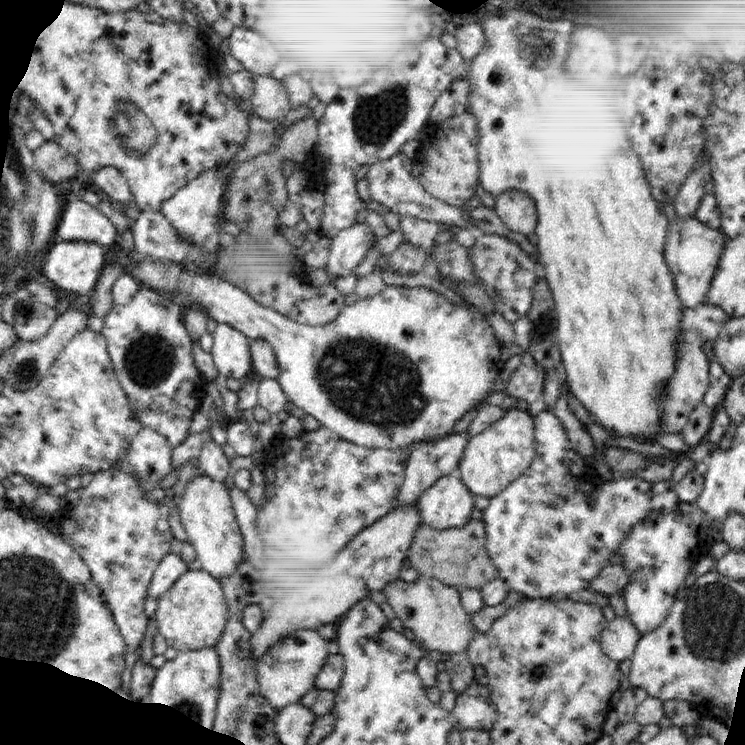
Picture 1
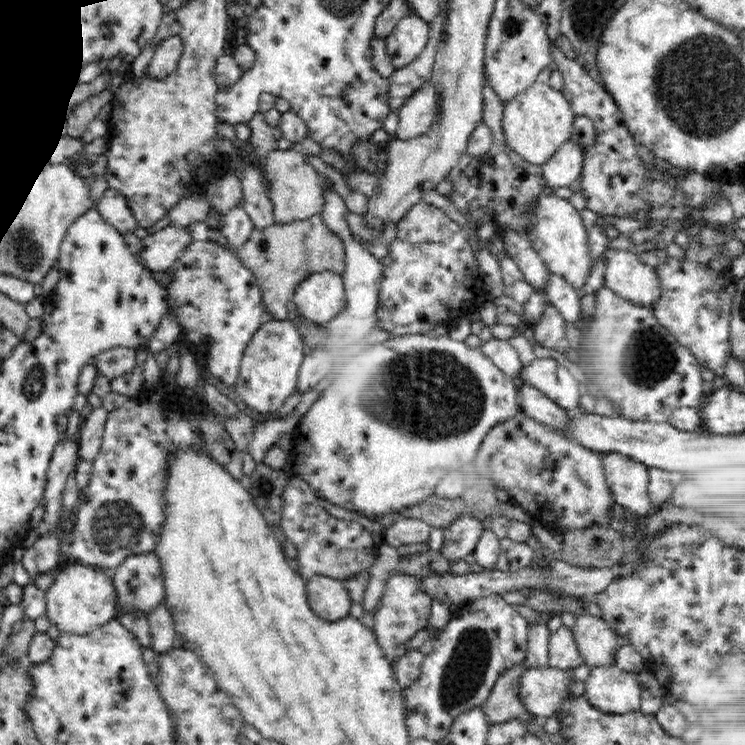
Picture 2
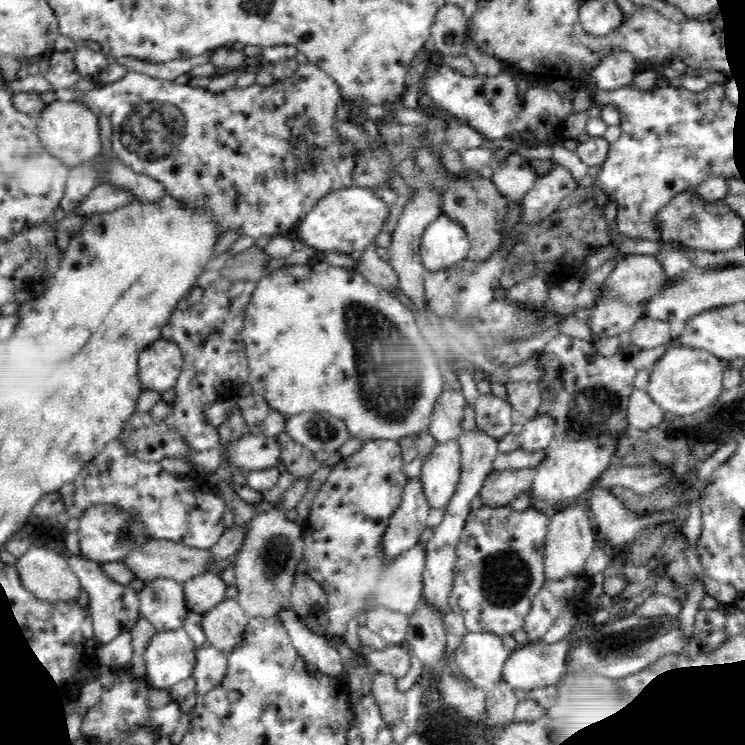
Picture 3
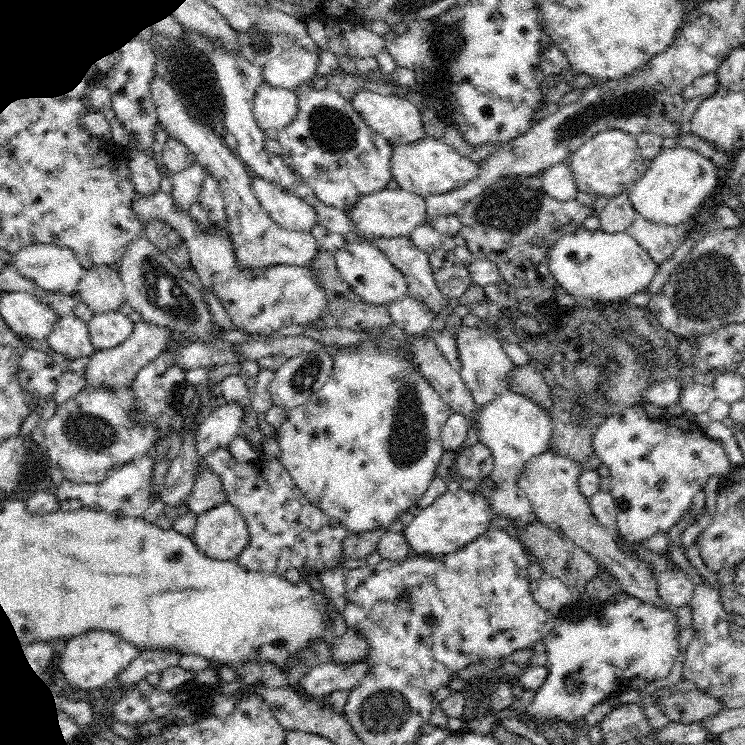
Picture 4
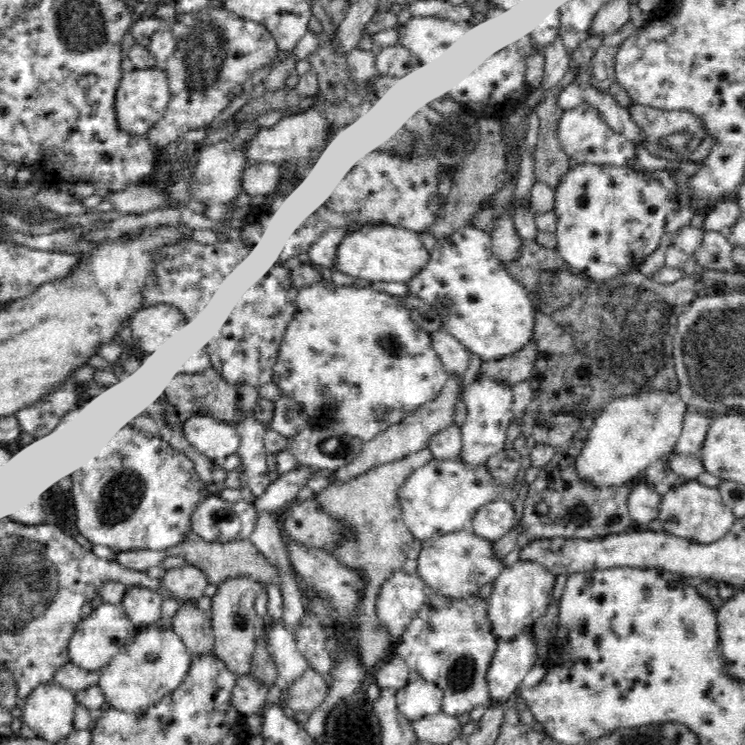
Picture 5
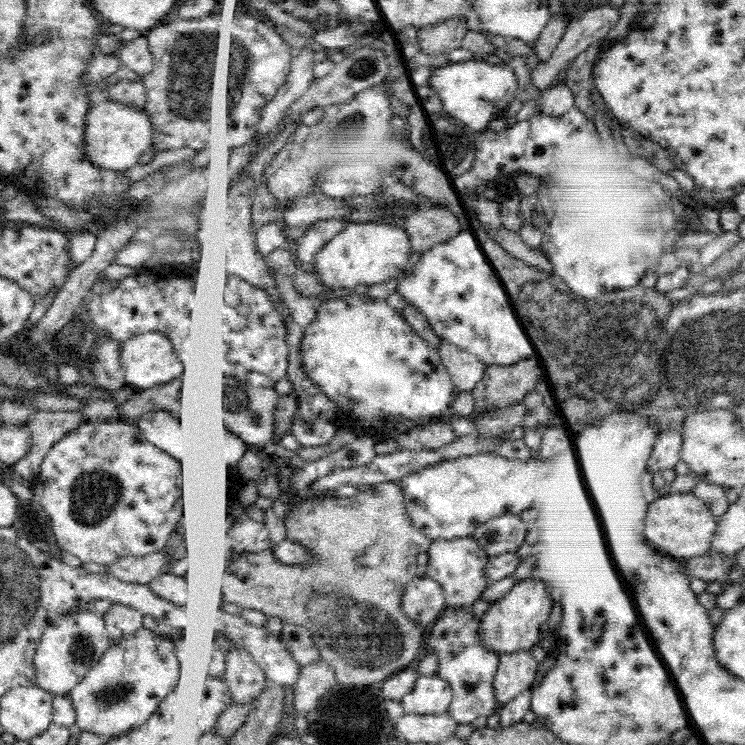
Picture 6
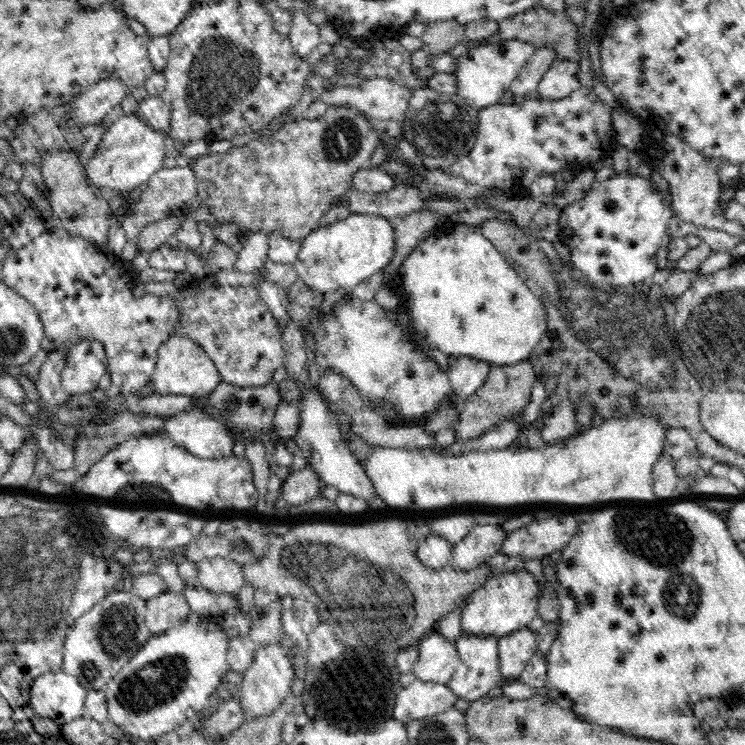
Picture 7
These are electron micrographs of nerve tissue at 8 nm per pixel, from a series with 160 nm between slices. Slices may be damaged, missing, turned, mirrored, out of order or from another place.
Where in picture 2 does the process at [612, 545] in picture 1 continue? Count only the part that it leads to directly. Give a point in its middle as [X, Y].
[222, 303]

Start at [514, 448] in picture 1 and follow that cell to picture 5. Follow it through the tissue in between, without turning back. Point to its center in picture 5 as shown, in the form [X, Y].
[381, 254]

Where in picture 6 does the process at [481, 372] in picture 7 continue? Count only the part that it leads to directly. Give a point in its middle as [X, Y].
[466, 371]

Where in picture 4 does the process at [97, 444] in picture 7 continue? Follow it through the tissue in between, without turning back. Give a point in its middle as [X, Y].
[209, 490]

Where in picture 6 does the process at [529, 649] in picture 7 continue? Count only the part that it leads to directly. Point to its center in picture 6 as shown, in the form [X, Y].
[515, 675]

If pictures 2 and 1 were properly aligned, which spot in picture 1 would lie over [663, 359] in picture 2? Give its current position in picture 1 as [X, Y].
[115, 353]

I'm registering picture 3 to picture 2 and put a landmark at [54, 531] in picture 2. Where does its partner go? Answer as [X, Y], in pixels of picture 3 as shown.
[123, 67]

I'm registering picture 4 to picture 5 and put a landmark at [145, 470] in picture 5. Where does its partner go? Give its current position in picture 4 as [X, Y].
[128, 435]

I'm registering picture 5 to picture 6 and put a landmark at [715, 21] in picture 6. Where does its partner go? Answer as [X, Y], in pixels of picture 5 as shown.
[733, 21]

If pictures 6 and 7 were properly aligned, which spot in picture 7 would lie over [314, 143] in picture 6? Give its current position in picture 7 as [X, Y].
[311, 131]

